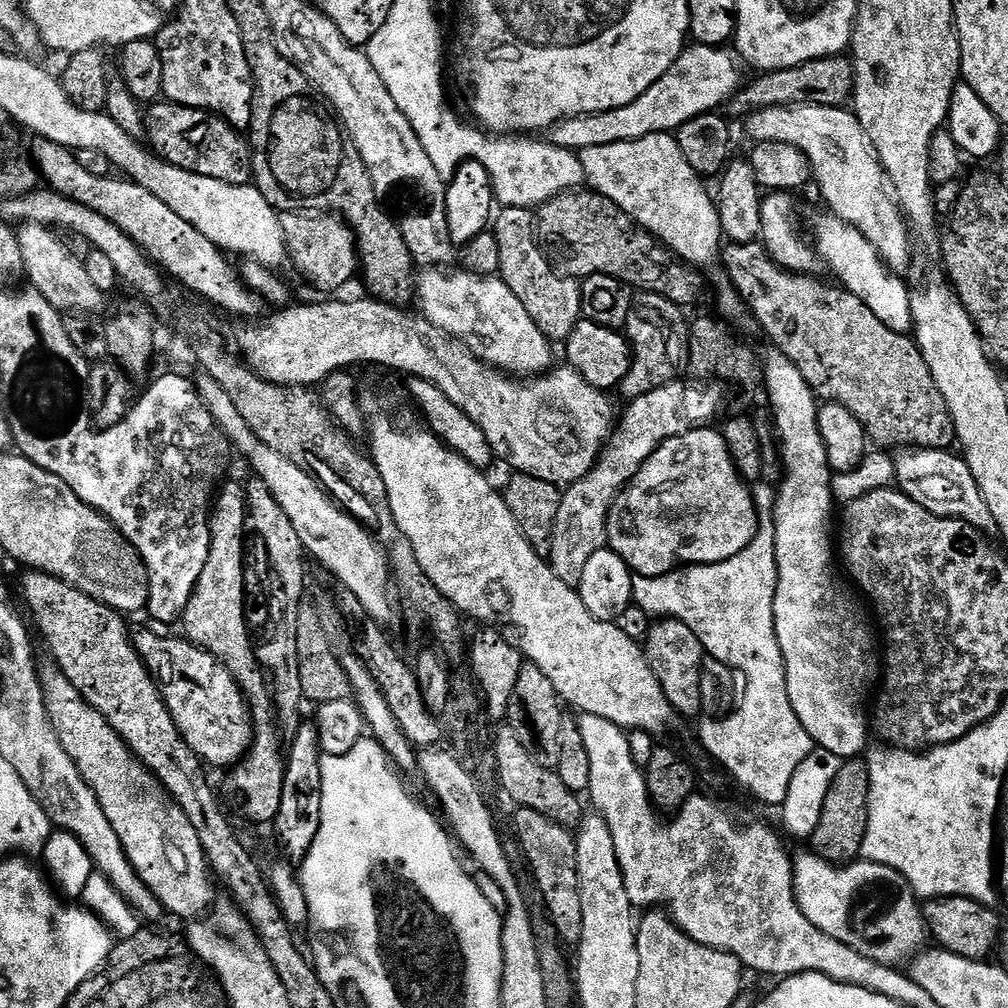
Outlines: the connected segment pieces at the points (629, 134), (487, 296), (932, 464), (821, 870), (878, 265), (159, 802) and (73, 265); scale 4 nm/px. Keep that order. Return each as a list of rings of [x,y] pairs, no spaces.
[[[693,43],[691,46],[685,47],[679,58],[670,66],[670,70],[666,70],[666,74],[662,74],[662,78],[658,78],[658,82],[654,82],[654,86],[650,86],[650,90],[646,90],[646,94],[634,98],[634,102],[630,102],[618,110],[595,112],[589,116],[571,116],[560,120],[547,129],[546,140],[554,146],[568,148],[574,153],[579,153],[582,148],[610,146],[614,142],[630,142],[638,138],[646,138],[655,132],[675,133],[684,123],[708,113],[715,113],[721,106],[727,105],[729,98],[741,88],[741,61],[735,51],[727,52],[728,50],[724,46],[711,48],[705,44]]]
[[[429,267],[421,271],[414,280],[414,300],[420,303],[419,315],[428,320],[438,330],[442,330],[446,335],[461,340],[483,364],[488,364],[492,368],[497,368],[500,372],[506,372],[510,376],[517,378],[531,378],[541,375],[553,367],[552,348],[553,345],[534,326],[534,318],[526,314],[526,306],[518,302],[518,297],[514,295],[514,290],[506,286],[506,282],[501,280],[499,275],[475,276],[463,270],[456,272],[446,272],[439,267]]]
[[[903,448],[892,458],[895,483],[912,501],[918,502],[927,512],[940,517],[950,517],[974,526],[984,535],[998,534],[994,514],[982,498],[973,476],[963,457],[952,455],[947,449]]]
[[[813,852],[795,857],[792,863],[794,894],[802,914],[816,928],[836,940],[840,936],[852,936],[847,927],[848,896],[852,896],[864,880],[879,880],[880,876],[888,876],[889,869],[886,867],[884,872],[880,872],[880,864],[865,860],[834,865]]]
[[[824,214],[824,217],[816,224],[816,240],[814,247],[819,259],[824,260],[832,267],[832,272],[837,276],[835,279],[841,287],[854,294],[866,303],[871,311],[882,324],[894,330],[895,333],[906,334],[912,329],[912,302],[910,290],[905,284],[898,280],[891,272],[891,269],[866,242],[866,238],[856,228],[851,228],[846,222],[831,214]]]
[[[49,666],[48,669],[43,669],[40,685],[44,691],[48,717],[54,726],[54,734],[58,734],[58,742],[62,742],[66,754],[70,754],[82,778],[98,798],[106,818],[110,818],[110,826],[114,826],[114,834],[118,834],[118,842],[122,842],[122,850],[134,866],[138,878],[146,882],[146,886],[156,895],[165,913],[172,915],[173,912],[174,915],[188,920],[187,922],[203,917],[200,915],[204,911],[207,913],[214,904],[214,880],[202,850],[202,842],[198,838],[198,830],[194,830],[190,818],[186,818],[184,811],[175,802],[170,802],[152,773],[133,756],[132,751],[124,745],[123,738],[110,726],[110,722],[106,722],[106,718],[102,718],[102,714],[94,710],[94,706],[84,701],[59,668]]]
[[[21,224],[16,232],[16,240],[21,246],[23,275],[28,275],[27,283],[46,298],[61,313],[96,314],[106,300],[105,293],[90,282],[83,263],[74,260],[63,246],[59,235],[51,227],[43,224]]]

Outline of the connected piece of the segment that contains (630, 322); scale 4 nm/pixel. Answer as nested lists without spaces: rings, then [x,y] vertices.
[[[641,291],[640,297],[632,300],[632,309],[628,312],[628,317],[622,329],[629,348],[632,350],[632,365],[628,373],[618,387],[619,394],[625,396],[625,401],[631,402],[637,400],[640,396],[650,394],[658,390],[658,386],[666,386],[677,379],[676,364],[683,365],[686,355],[686,337],[689,325],[684,320],[685,313],[674,302],[662,298],[653,292]]]

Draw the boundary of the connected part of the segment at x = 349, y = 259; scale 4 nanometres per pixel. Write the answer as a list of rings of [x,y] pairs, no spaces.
[[[284,214],[280,216],[280,226],[284,231],[284,241],[287,244],[287,259],[296,267],[300,276],[305,276],[320,292],[336,294],[339,288],[344,288],[352,280],[352,275],[358,272],[358,253],[356,240],[351,228],[343,220],[332,214]]]

